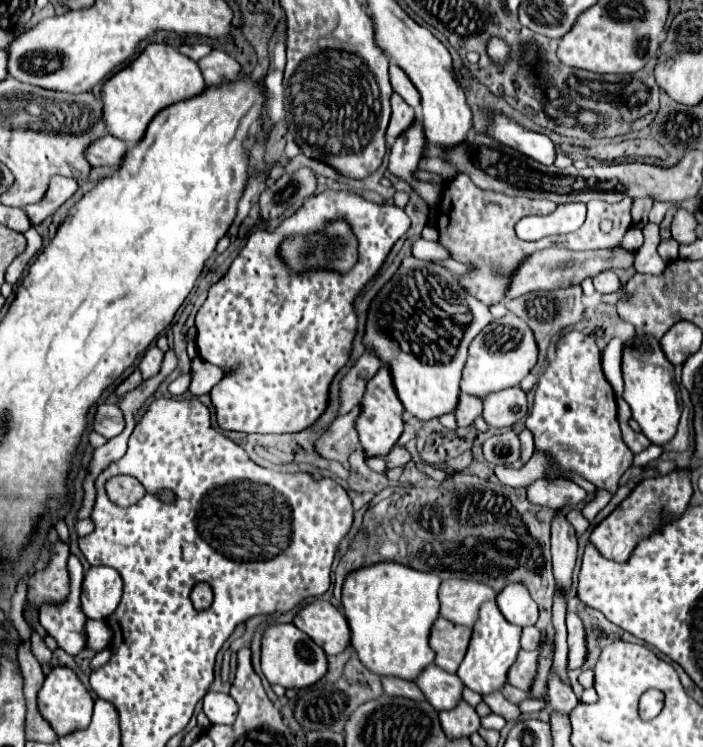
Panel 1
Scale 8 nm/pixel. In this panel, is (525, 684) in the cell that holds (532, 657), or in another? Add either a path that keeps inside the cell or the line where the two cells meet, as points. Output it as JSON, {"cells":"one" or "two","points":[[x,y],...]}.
{"cells":"one","points":[[523,671]]}

